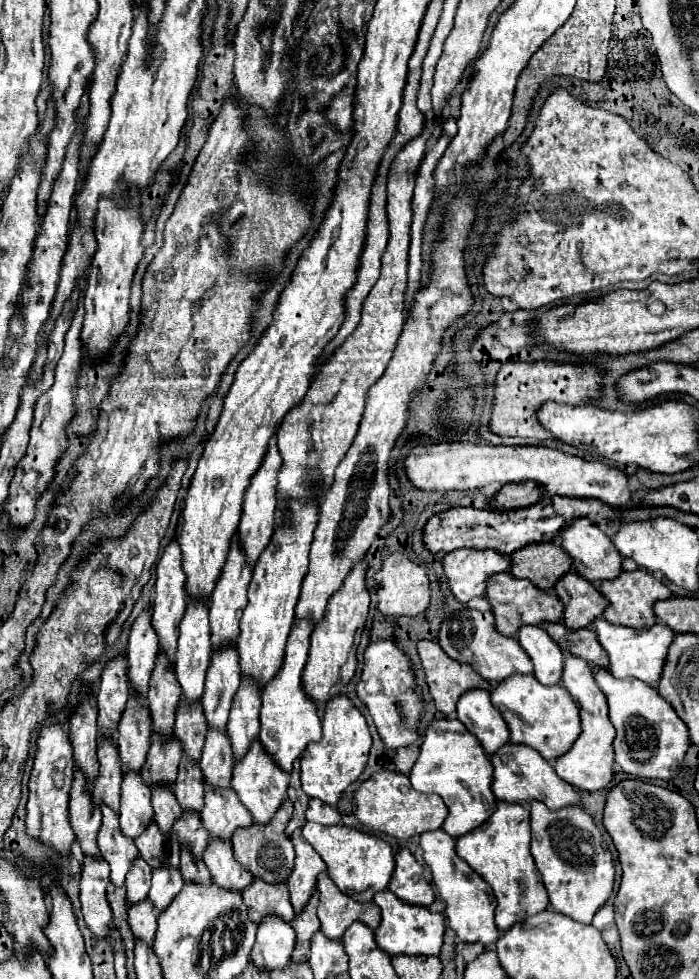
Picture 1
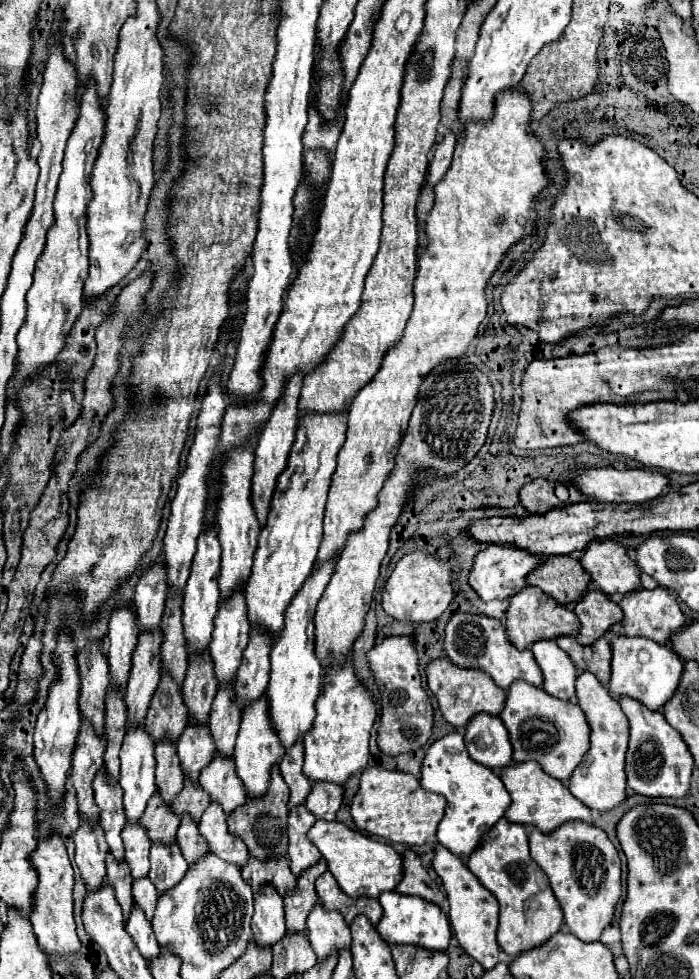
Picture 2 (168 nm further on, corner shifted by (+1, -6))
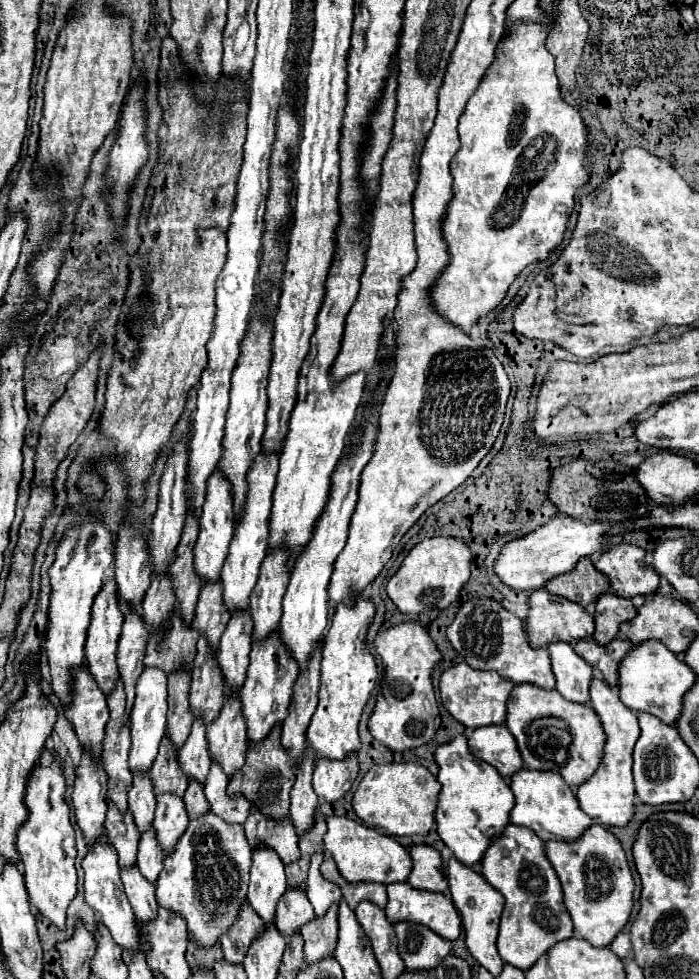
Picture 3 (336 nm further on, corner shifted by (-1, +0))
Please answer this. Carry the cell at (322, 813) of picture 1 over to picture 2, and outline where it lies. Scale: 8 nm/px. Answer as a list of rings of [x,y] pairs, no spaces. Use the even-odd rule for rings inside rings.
[[[317,782],[311,788],[311,794],[307,796],[307,810],[317,818],[317,820],[335,820],[335,814],[341,806],[343,800],[343,786],[339,784],[327,784],[327,782]]]

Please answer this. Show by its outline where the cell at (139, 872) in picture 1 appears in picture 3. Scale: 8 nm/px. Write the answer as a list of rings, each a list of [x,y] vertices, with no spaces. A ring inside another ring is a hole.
[[[133,774],[133,786],[129,790],[129,810],[133,812],[135,824],[139,832],[147,830],[153,822],[155,814],[155,796],[153,796],[153,782],[151,778],[141,778],[141,774]]]

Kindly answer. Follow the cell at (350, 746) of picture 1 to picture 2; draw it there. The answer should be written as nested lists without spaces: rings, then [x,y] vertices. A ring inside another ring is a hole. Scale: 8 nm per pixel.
[[[351,658],[343,666],[333,666],[325,674],[325,690],[317,700],[317,718],[313,730],[303,738],[305,762],[303,774],[311,782],[345,784],[353,772],[359,772],[369,762],[369,736],[377,710],[371,694],[359,684],[353,672]]]

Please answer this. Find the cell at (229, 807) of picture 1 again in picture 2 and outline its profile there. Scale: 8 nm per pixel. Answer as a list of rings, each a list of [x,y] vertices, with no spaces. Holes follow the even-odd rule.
[[[215,754],[213,762],[203,768],[203,774],[199,776],[199,786],[209,794],[211,802],[223,808],[225,814],[235,812],[235,808],[247,802],[243,784],[235,774],[235,764],[231,758]]]

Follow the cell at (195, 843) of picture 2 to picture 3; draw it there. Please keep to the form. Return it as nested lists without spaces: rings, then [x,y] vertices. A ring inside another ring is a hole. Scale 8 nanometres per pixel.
[[[189,780],[189,788],[187,788],[183,800],[185,800],[185,806],[187,806],[187,812],[189,812],[189,818],[191,818],[191,820],[193,820],[195,816],[199,818],[199,816],[205,814],[207,808],[209,808],[209,802],[207,802],[207,798],[205,798],[205,794],[203,794],[203,784],[199,784],[199,782],[195,782],[195,780]]]

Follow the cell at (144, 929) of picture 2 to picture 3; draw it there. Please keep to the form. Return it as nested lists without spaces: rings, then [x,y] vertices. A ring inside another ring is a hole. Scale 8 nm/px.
[[[131,866],[129,870],[121,870],[121,880],[127,892],[127,898],[133,906],[135,916],[141,920],[141,924],[147,924],[157,916],[157,898],[155,898],[155,884],[149,882],[137,866]]]

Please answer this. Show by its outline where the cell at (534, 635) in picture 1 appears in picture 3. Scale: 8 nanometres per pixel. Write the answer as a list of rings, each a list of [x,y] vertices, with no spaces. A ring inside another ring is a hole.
[[[565,642],[549,644],[549,654],[557,678],[557,692],[571,702],[587,704],[593,668],[575,654],[571,644]]]

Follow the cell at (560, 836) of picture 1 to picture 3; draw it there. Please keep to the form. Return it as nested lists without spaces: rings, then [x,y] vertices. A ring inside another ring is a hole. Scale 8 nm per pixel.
[[[593,824],[577,842],[545,842],[545,850],[561,880],[563,902],[577,934],[595,948],[607,948],[633,910],[635,882],[619,840],[607,828]]]

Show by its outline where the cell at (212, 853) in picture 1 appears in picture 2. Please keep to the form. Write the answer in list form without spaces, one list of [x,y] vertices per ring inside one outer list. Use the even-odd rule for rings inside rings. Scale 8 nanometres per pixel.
[[[209,804],[209,808],[205,810],[199,822],[199,832],[207,840],[209,852],[219,856],[221,860],[227,860],[229,864],[245,868],[249,860],[249,852],[239,838],[229,834],[223,810],[217,804]]]

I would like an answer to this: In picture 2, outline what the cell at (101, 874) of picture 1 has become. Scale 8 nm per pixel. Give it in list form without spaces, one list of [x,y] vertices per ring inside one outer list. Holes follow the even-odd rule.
[[[81,822],[73,840],[75,840],[75,864],[79,866],[87,892],[99,890],[105,880],[105,858],[109,852],[101,826],[87,828],[87,824]]]

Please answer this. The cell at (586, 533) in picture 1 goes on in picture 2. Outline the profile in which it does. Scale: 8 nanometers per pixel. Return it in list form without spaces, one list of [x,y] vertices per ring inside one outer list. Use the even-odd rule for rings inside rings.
[[[593,540],[581,556],[581,566],[591,574],[595,588],[611,596],[615,602],[639,588],[639,570],[615,540]]]

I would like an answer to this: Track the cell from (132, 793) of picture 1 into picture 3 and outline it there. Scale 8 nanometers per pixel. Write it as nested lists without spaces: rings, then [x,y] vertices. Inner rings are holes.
[[[145,668],[141,678],[137,680],[137,696],[131,712],[131,752],[129,766],[133,772],[147,772],[157,756],[157,748],[161,738],[165,736],[167,722],[167,674],[159,668]]]

